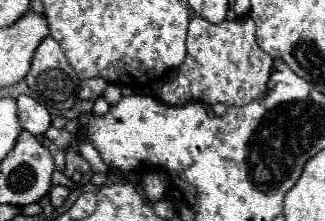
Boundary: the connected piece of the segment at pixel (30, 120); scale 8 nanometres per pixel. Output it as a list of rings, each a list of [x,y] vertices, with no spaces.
[[[28,95],[18,97],[18,119],[20,119],[22,129],[36,135],[36,137],[44,135],[50,127],[48,109]]]

